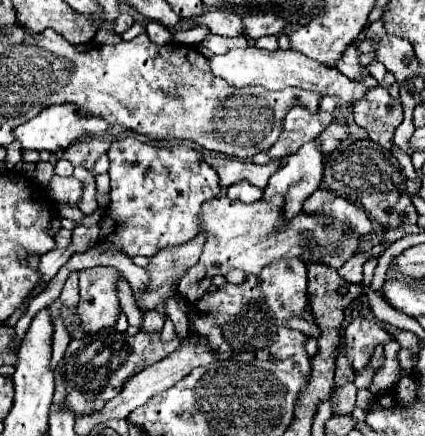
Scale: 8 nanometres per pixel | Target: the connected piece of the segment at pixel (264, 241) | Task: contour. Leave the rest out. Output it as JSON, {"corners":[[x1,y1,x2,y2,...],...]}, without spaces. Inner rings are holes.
{"corners":[[216,196,214,200,202,204,198,220,200,232,206,234,204,250,200,254,200,260,190,266,190,270,186,270,176,288,176,292,188,302,196,302,210,288,208,284,216,274,226,274,232,268,240,268,246,274,256,274,272,260,294,256,302,260,322,260,332,268,340,268,358,246,358,240,354,236,344,236,342,224,326,226,326,220,310,214,298,214,280,232,284,220,278,198,270,202,258,200,254,204,244,204,238,200,230,200,228,196],[304,244,312,244,314,250,304,250]]}

